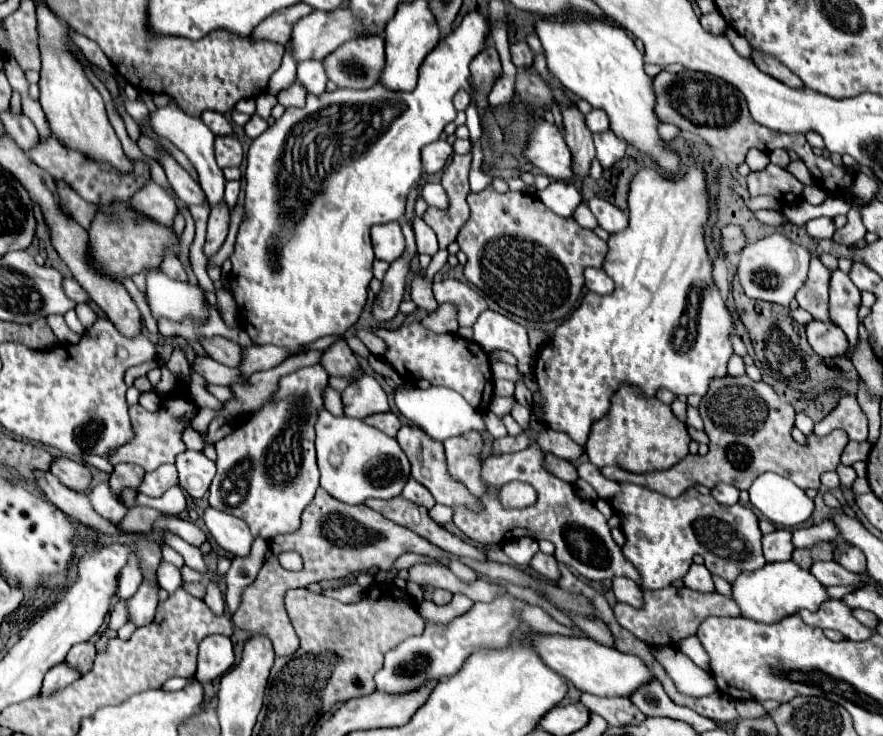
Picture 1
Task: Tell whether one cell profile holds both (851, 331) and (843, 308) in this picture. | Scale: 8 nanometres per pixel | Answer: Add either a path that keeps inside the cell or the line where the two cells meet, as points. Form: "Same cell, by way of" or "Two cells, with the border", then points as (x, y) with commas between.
Same cell, by way of (850, 320)

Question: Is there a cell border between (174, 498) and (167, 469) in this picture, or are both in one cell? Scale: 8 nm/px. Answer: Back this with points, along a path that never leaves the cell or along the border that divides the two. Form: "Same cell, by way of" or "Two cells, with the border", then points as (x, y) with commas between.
Two cells, with the border (139, 493), (142, 493), (149, 497), (161, 497), (170, 488), (179, 485)

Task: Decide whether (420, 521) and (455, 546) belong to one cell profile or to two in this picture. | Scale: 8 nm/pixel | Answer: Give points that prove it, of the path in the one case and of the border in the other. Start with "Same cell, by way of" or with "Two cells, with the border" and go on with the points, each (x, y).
Same cell, by way of (436, 535)

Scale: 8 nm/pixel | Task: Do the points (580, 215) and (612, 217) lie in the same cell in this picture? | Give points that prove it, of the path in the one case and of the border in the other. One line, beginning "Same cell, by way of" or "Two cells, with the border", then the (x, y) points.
Two cells, with the border (585, 201), (585, 203), (588, 205), (588, 208), (590, 209), (590, 212), (592, 212), (592, 214), (596, 217), (598, 226)

